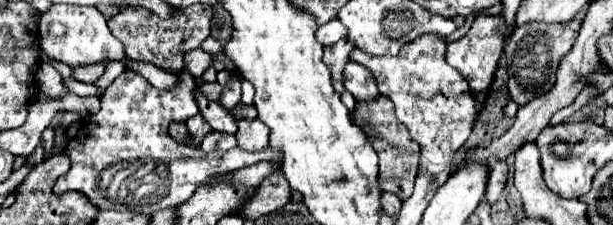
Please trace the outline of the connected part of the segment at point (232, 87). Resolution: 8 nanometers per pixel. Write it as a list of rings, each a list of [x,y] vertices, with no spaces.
[[[235,74],[235,76],[229,80],[229,84],[223,88],[221,98],[219,98],[219,104],[221,104],[225,110],[231,110],[239,100],[241,100],[241,82],[239,82],[239,76]]]

